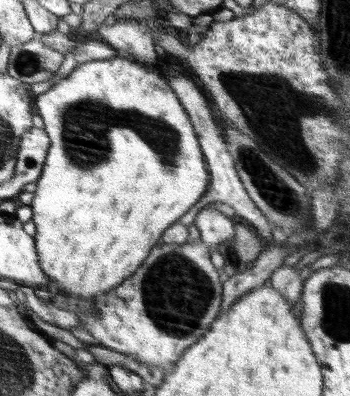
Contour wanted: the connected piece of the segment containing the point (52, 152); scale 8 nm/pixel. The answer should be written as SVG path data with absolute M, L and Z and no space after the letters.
M121 56L109 58L108 60L91 60L76 67L72 73L51 86L46 92L36 97L36 110L44 123L44 130L49 136L49 149L47 157L40 175L35 182L36 190L33 192L33 199L30 203L32 208L32 222L35 224L35 247L38 251L40 267L44 268L44 275L50 279L50 289L54 292L62 293L68 297L70 302L76 299L84 299L91 302L94 297L110 293L112 289L120 286L124 281L130 279L146 256L150 254L154 245L162 240L162 234L176 223L180 216L186 216L190 208L194 208L202 194L208 190L208 171L204 162L205 154L200 150L199 135L194 134L190 124L189 114L184 112L183 104L176 98L176 93L172 92L166 84L166 80L144 66L134 64L134 60L122 58Z

